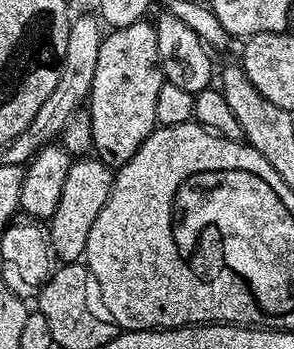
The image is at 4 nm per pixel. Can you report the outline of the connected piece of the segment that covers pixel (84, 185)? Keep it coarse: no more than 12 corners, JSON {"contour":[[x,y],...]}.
{"contour":[[72,162],[49,221],[56,260],[87,254],[89,229],[105,209],[112,168]]}

